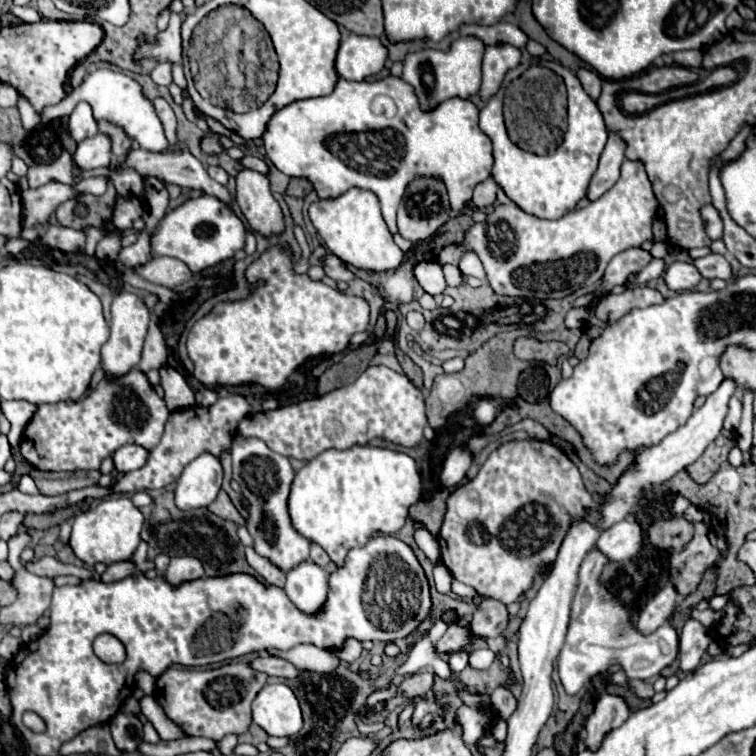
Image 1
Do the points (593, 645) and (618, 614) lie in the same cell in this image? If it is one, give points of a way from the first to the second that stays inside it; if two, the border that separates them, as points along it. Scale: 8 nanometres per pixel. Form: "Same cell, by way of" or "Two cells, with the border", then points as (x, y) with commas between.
Same cell, by way of (605, 629)

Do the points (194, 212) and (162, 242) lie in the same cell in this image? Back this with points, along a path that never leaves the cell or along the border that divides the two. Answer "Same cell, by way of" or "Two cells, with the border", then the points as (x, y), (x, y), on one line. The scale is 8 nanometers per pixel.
Same cell, by way of (171, 221)

